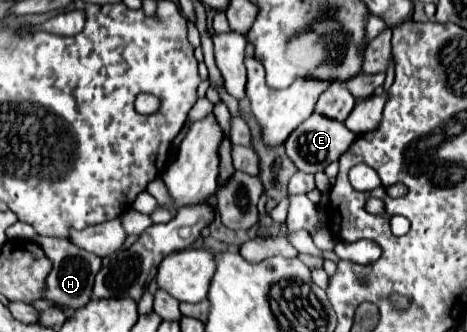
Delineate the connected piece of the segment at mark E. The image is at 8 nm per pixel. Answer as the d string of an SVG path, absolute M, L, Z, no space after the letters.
M312 114L308 120L304 120L286 140L286 154L290 156L290 160L296 164L298 170L302 172L322 172L330 162L338 160L348 148L350 144L356 140L356 134L352 130L348 130L342 122L338 120L330 120L322 114Z

